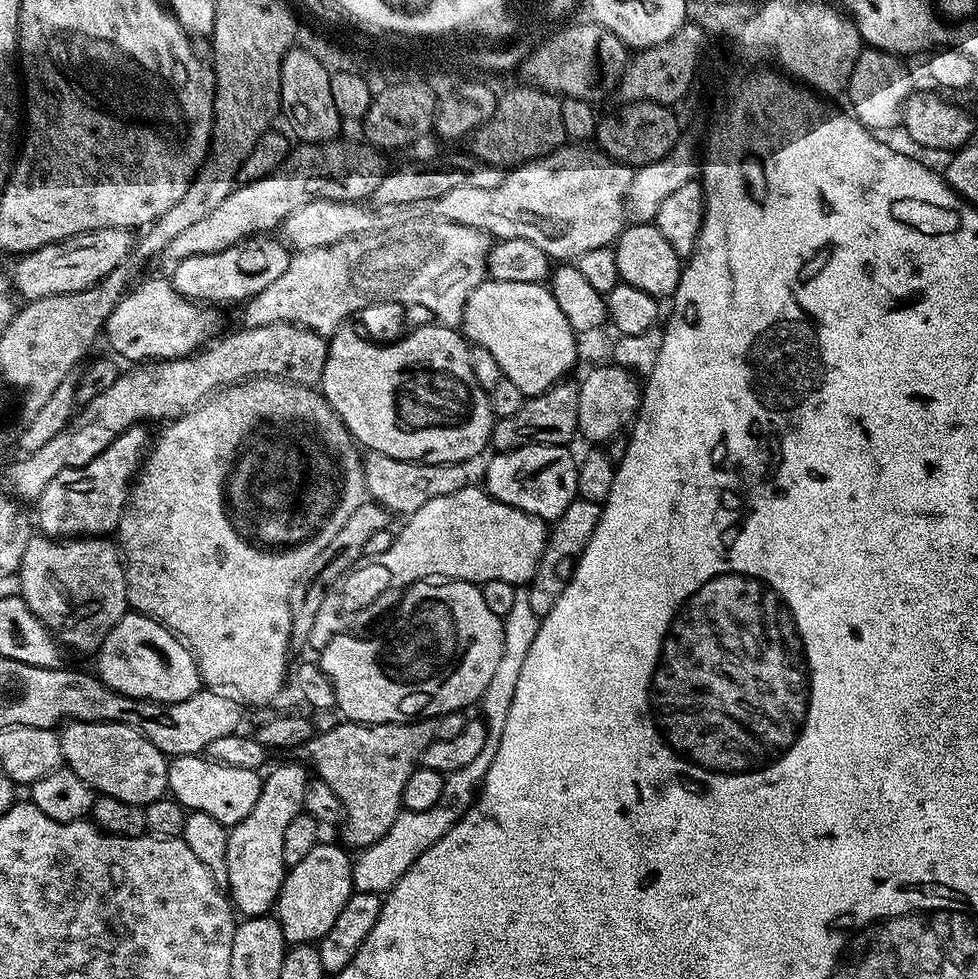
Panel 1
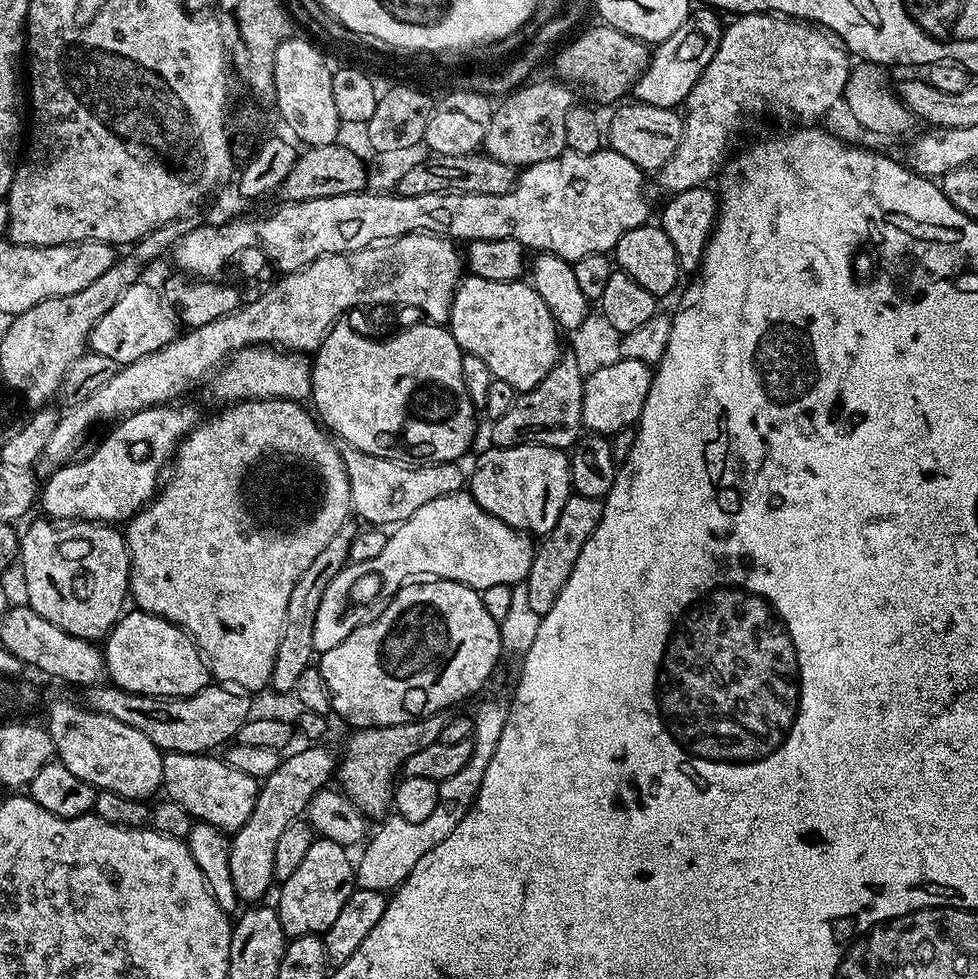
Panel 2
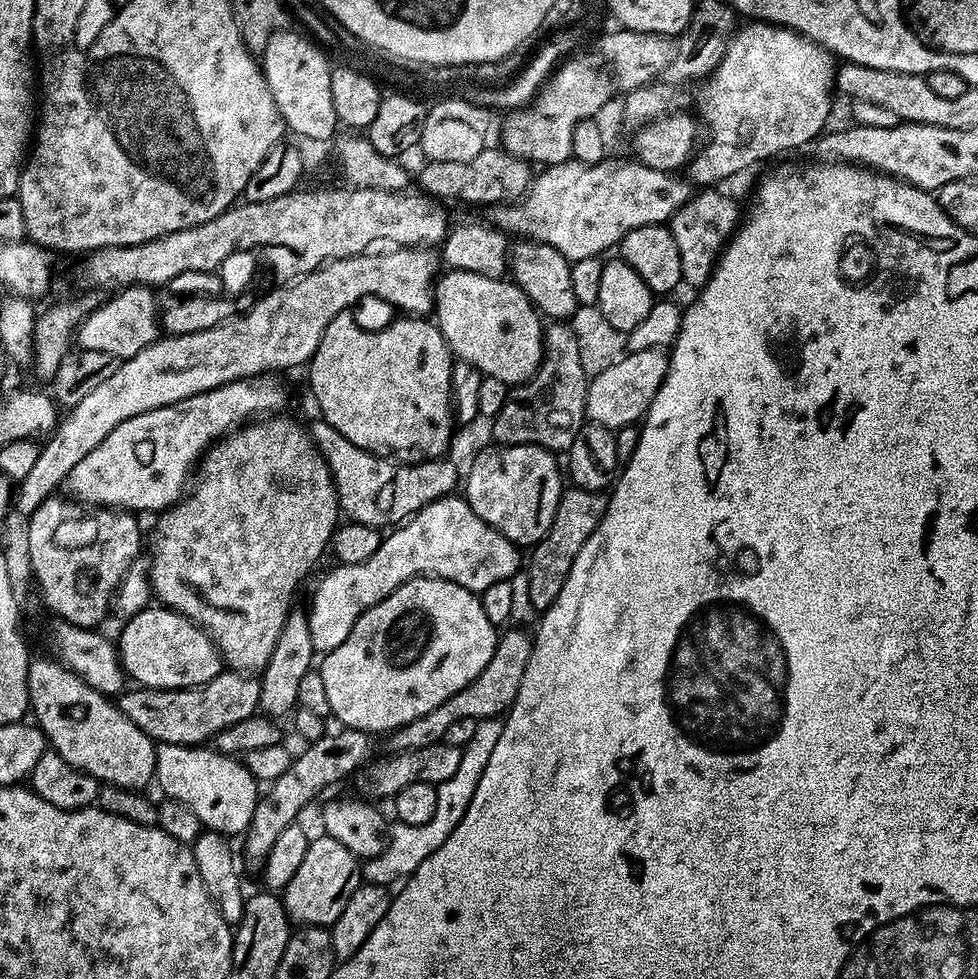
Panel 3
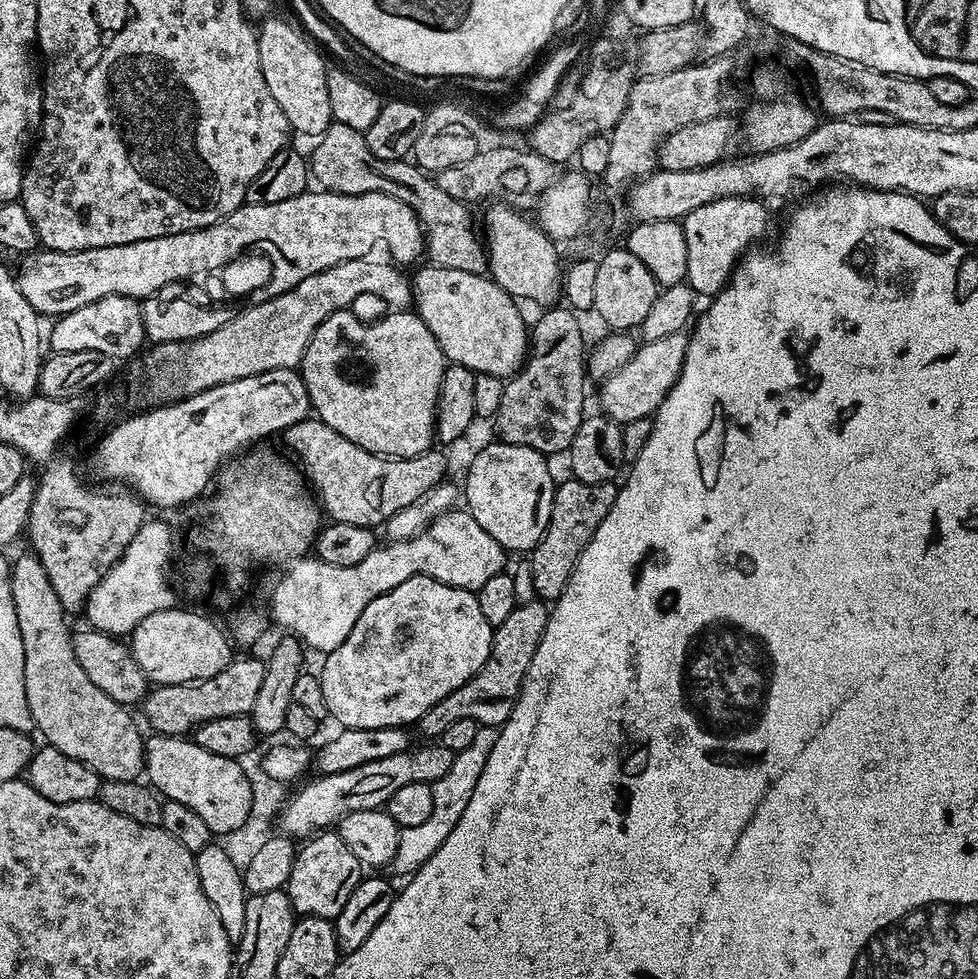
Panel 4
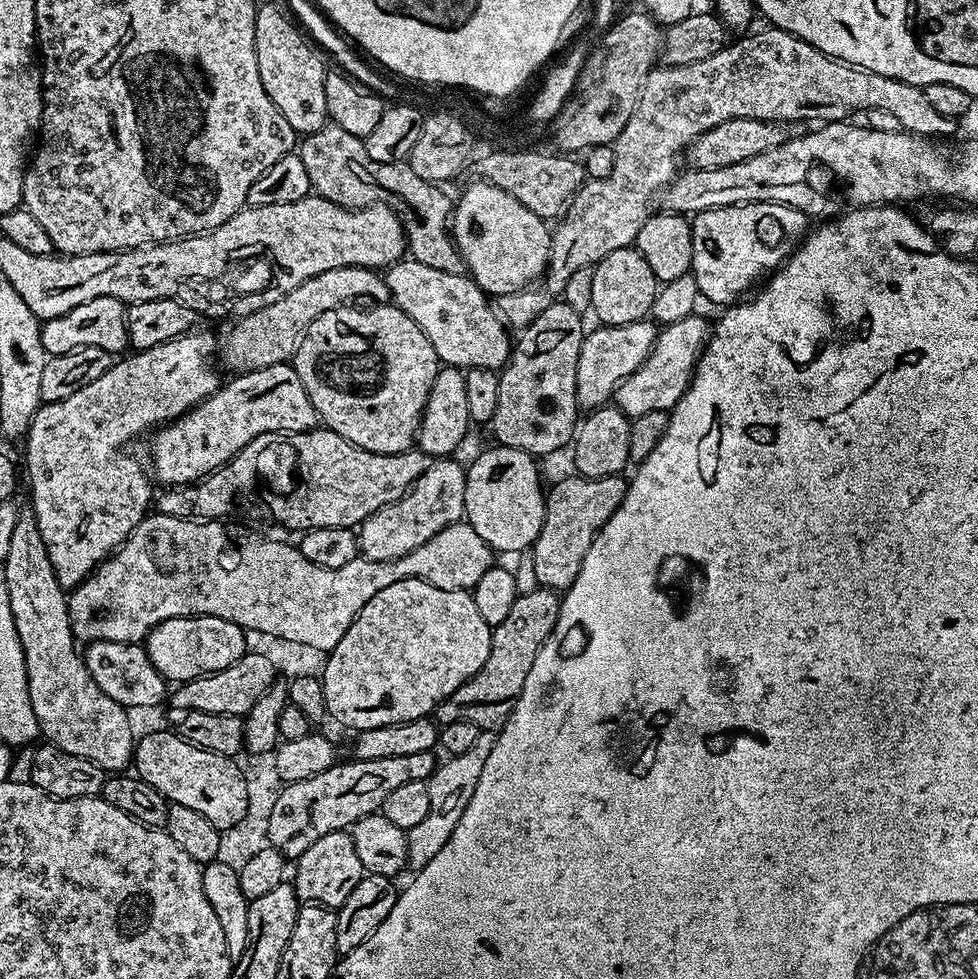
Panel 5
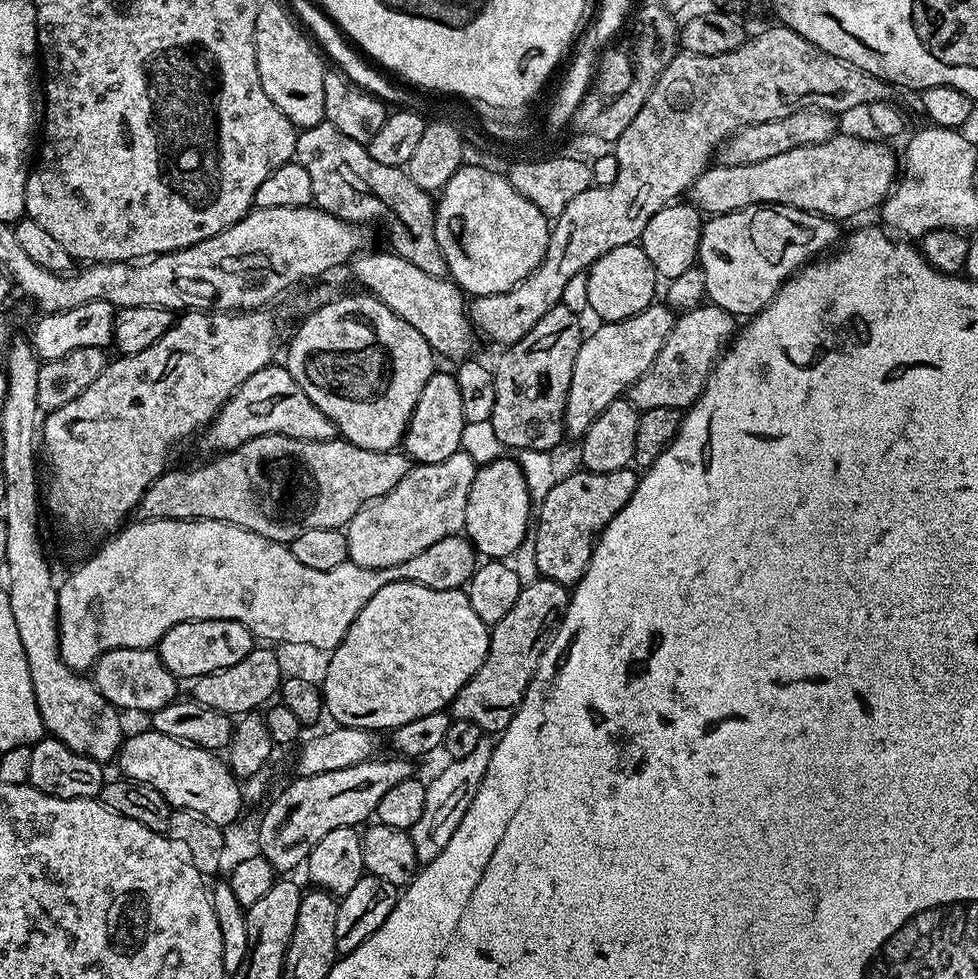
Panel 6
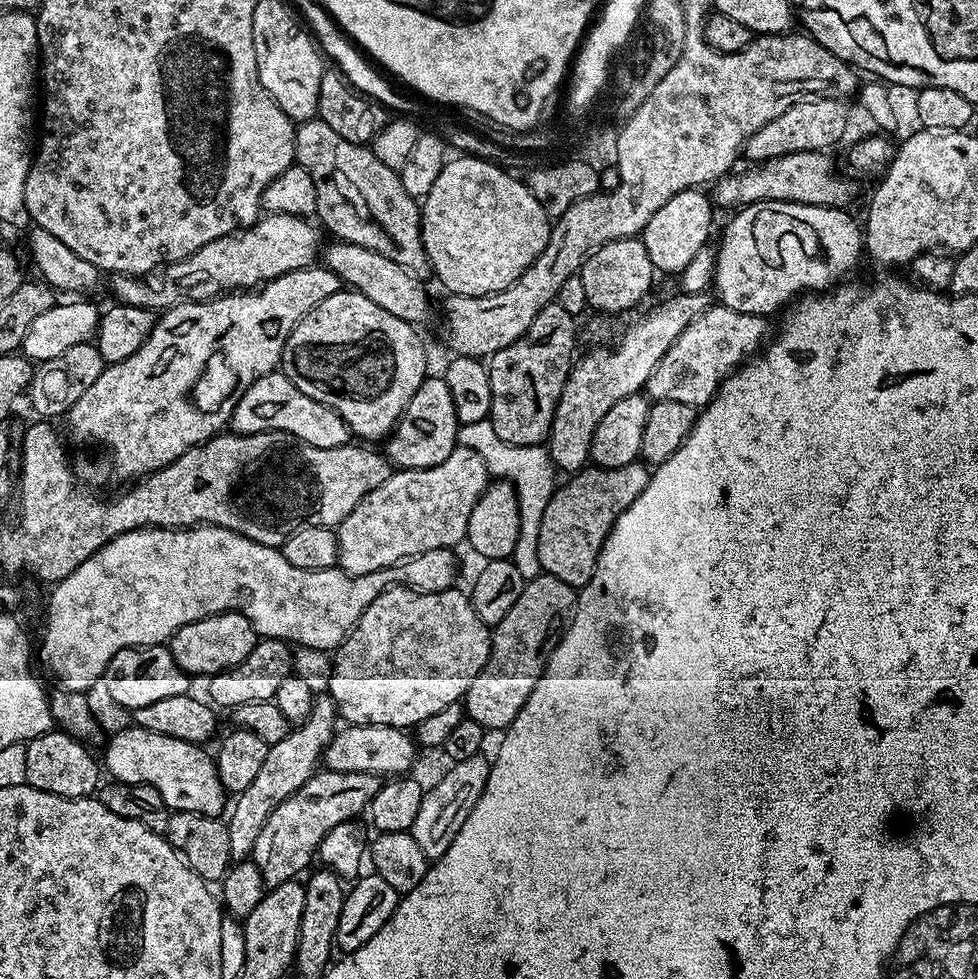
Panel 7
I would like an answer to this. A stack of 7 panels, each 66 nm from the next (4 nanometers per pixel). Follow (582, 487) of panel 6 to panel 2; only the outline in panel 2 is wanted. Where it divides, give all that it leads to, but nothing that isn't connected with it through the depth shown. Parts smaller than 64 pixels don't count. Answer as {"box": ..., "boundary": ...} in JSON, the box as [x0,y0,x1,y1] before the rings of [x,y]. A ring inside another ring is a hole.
{"box":[524,494,604,616],"boundary":[[[572,494],[562,507],[562,512],[554,523],[554,528],[544,534],[539,543],[535,545],[528,579],[524,581],[526,594],[530,607],[534,609],[534,614],[545,616],[550,614],[550,610],[554,610],[554,602],[558,602],[558,594],[562,594],[562,586],[566,586],[566,582],[578,562],[578,554],[582,550],[582,546],[587,542],[589,536],[594,534],[603,513],[604,506],[601,501]]]}

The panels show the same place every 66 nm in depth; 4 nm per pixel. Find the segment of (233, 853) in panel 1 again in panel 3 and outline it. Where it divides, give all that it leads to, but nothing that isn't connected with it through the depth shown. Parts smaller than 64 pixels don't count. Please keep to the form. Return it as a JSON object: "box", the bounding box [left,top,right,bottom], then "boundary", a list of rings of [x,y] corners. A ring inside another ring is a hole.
{"box":[243,727,373,866],"boundary":[[[341,727],[340,732],[329,731],[322,738],[311,741],[301,756],[293,759],[292,765],[277,780],[267,785],[266,791],[256,803],[254,818],[250,822],[248,831],[243,833],[244,856],[256,866],[263,865],[264,859],[270,854],[271,847],[286,830],[286,826],[297,823],[301,819],[300,811],[319,794],[323,788],[339,782],[343,776],[351,777],[369,763],[368,755],[372,752],[373,737],[357,728]]]}

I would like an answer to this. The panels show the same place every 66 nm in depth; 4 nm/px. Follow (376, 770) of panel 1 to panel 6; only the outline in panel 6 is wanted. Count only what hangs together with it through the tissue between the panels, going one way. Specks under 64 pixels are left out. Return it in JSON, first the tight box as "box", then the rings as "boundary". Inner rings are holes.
{"box":[450,578,570,734],"boundary":[[[537,578],[523,585],[514,606],[497,624],[491,625],[488,637],[488,653],[482,666],[462,686],[462,690],[450,705],[453,720],[475,722],[485,734],[499,734],[516,716],[520,700],[536,667],[540,654],[559,628],[564,612],[568,609],[570,592],[565,585]]]}

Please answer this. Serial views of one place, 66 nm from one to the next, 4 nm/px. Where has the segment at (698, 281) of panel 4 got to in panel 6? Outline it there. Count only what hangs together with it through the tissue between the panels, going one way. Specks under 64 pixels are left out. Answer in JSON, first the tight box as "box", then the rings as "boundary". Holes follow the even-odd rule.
{"box":[696,204,837,317],"boundary":[[[755,204],[721,216],[708,216],[700,225],[696,251],[705,297],[734,317],[755,316],[778,294],[793,272],[837,243],[836,228],[835,220],[785,204]]]}

